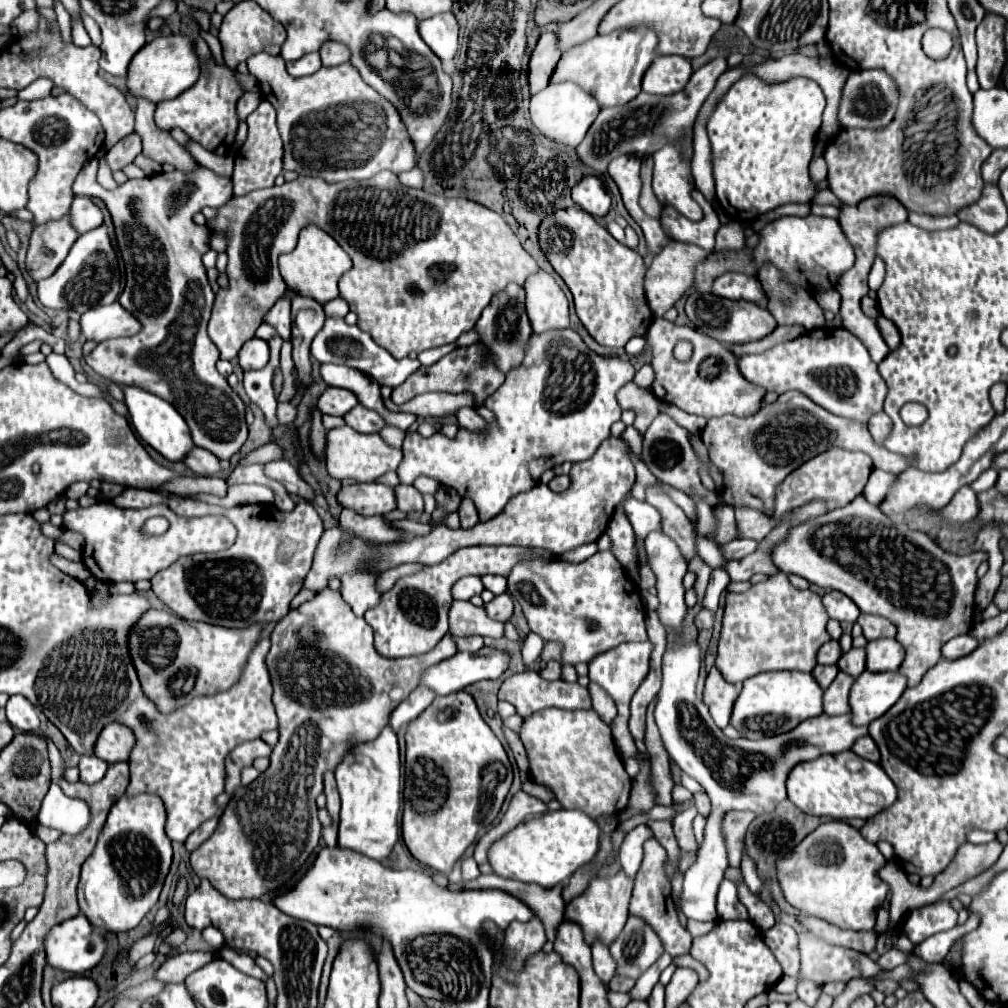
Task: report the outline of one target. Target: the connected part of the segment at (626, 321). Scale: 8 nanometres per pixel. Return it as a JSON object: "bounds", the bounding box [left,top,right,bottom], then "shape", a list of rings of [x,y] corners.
{"bounds":[539,206,653,348],"shape":[[[577,206],[547,216],[539,226],[539,240],[545,256],[575,296],[579,320],[599,344],[623,348],[629,338],[645,336],[653,314],[643,288],[647,266],[635,250],[613,240],[605,226]]]}

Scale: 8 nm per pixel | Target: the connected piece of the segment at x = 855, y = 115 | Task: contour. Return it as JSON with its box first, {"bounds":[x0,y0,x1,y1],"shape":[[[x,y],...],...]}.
{"bounds":[837,70,897,128],"shape":[[[861,70],[849,72],[841,96],[841,104],[837,110],[837,120],[845,128],[879,128],[893,120],[897,108],[897,86],[883,70]]]}

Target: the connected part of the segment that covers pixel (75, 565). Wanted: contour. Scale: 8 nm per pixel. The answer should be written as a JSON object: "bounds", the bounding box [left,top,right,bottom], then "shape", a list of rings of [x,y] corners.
{"bounds":[51,554,91,582],"shape":[[[55,554],[55,556],[51,558],[51,562],[53,562],[53,564],[55,564],[55,566],[57,566],[57,568],[62,572],[65,572],[81,582],[91,575],[90,570],[82,561],[72,562],[70,560],[63,560],[61,556],[57,556],[57,554]]]}

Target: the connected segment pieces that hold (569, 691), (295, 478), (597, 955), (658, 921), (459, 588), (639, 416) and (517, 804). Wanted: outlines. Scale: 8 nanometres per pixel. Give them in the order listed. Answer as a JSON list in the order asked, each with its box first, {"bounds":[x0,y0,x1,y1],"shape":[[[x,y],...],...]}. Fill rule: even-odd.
[{"bounds":[497,670,591,718],"shape":[[[525,670],[525,672],[519,672],[519,674],[513,674],[513,676],[505,678],[497,696],[499,696],[499,700],[507,700],[509,704],[513,704],[521,718],[529,716],[531,712],[539,712],[539,710],[543,710],[547,706],[557,706],[557,708],[591,708],[591,696],[589,696],[589,690],[585,686],[581,686],[577,682],[571,684],[571,682],[565,682],[565,680],[549,682],[535,670]]]},{"bounds":[263,460,313,502],"shape":[[[271,460],[267,464],[263,464],[263,470],[269,478],[281,482],[289,494],[299,494],[301,498],[307,498],[309,502],[313,500],[313,490],[309,484],[305,484],[301,480],[301,476],[297,474],[295,466],[291,466],[287,460]]]},{"bounds":[593,944,617,984],"shape":[[[593,944],[593,970],[595,974],[601,978],[603,984],[609,984],[609,980],[615,976],[615,968],[617,962],[613,960],[609,948],[605,948],[603,944]]]},{"bounds":[629,838,693,958],"shape":[[[649,838],[643,844],[643,850],[645,850],[645,856],[643,856],[641,868],[639,868],[637,876],[635,876],[635,888],[633,888],[633,898],[631,898],[629,912],[633,916],[643,918],[659,934],[659,938],[665,944],[665,950],[673,958],[689,954],[693,936],[679,924],[679,918],[677,918],[677,912],[675,912],[675,906],[673,906],[673,900],[671,900],[671,888],[665,888],[665,860],[667,860],[667,852],[655,838]]]},{"bounds":[451,576,483,600],"shape":[[[469,576],[469,578],[461,578],[457,580],[457,584],[451,588],[451,594],[455,600],[469,600],[475,594],[483,592],[483,584],[481,578],[477,576]]]},{"bounds":[617,382,661,436],"shape":[[[635,382],[623,384],[623,388],[617,392],[617,402],[623,410],[635,412],[635,430],[643,436],[643,432],[649,428],[649,424],[659,414],[661,402],[649,388],[641,388]]]},{"bounds":[473,790,547,864],"shape":[[[519,790],[513,798],[511,798],[511,804],[509,804],[509,810],[505,812],[505,816],[501,818],[501,822],[497,826],[493,826],[485,836],[479,838],[477,846],[475,846],[475,854],[473,858],[477,860],[477,864],[483,864],[487,862],[487,850],[489,846],[501,838],[503,834],[507,834],[511,828],[515,828],[519,822],[523,822],[527,816],[533,816],[533,814],[543,814],[547,812],[547,804],[541,802],[539,798],[535,796],[529,796],[527,792]]]}]

